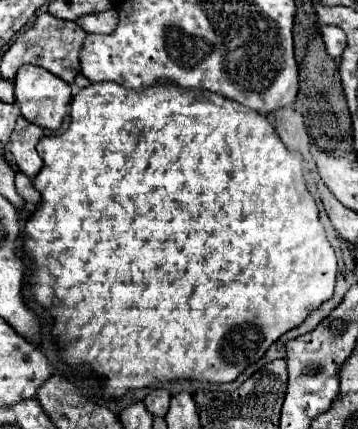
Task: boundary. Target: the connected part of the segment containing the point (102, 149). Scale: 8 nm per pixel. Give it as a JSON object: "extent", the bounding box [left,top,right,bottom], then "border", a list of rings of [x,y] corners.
{"extent":[22,82,336,400],"border":[[[92,82],[88,88],[82,88],[72,98],[70,108],[72,122],[68,130],[58,136],[44,136],[38,142],[38,154],[44,166],[32,184],[42,198],[26,222],[22,248],[32,260],[32,296],[54,320],[52,336],[58,342],[60,360],[86,378],[102,378],[98,396],[106,400],[122,398],[128,390],[152,386],[154,380],[234,382],[250,364],[260,360],[282,334],[300,326],[312,310],[332,296],[336,284],[336,252],[318,218],[318,206],[306,190],[304,160],[300,154],[288,152],[278,140],[274,126],[258,112],[204,90],[182,90],[174,84],[160,84],[144,92],[132,92],[112,82]]]}

